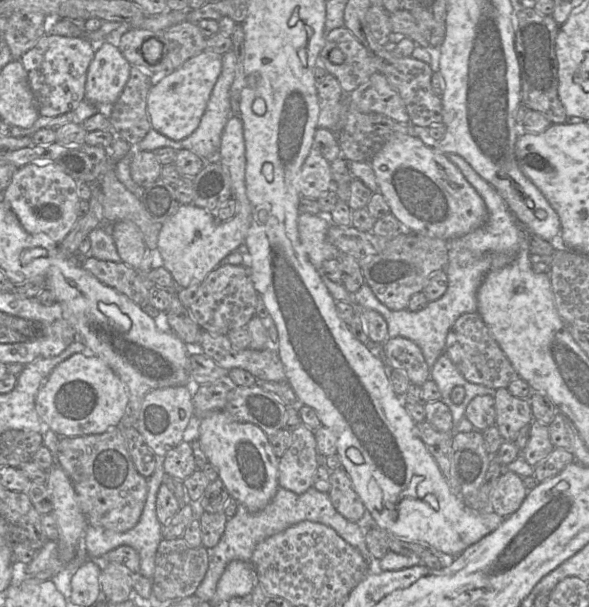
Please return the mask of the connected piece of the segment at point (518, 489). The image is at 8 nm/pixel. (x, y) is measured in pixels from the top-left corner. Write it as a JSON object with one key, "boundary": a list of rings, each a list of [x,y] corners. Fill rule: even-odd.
{"boundary":[[[512,471],[504,472],[490,493],[490,510],[504,518],[514,514],[526,499],[528,490],[523,478]]]}

